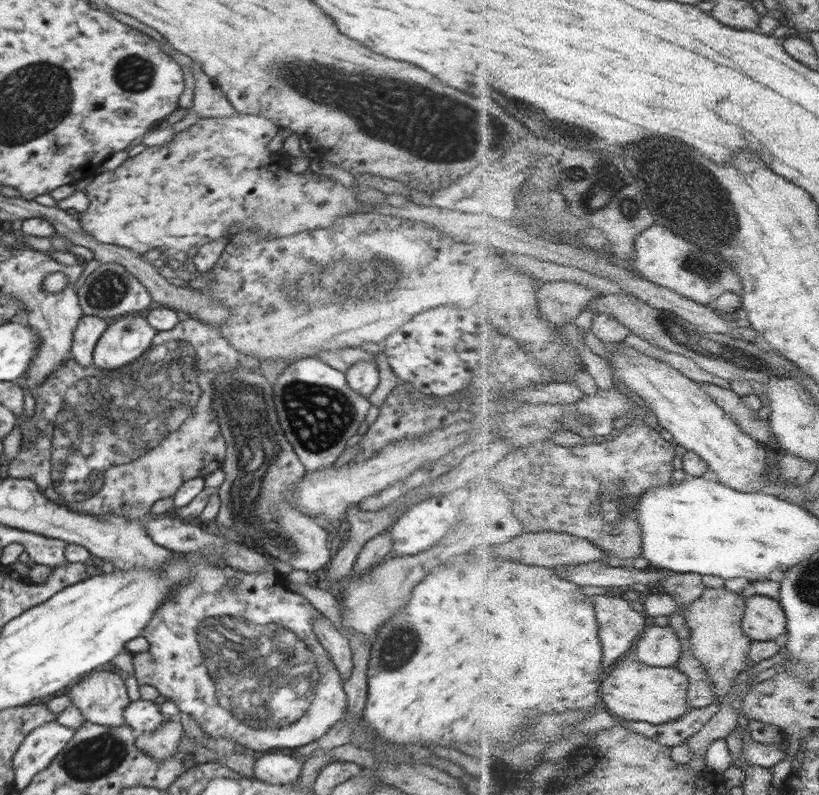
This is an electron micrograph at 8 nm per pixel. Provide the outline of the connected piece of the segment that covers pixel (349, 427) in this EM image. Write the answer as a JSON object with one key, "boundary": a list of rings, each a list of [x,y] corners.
{"boundary":[[[313,356],[290,363],[273,384],[273,399],[280,426],[304,465],[305,474],[331,466],[343,450],[359,438],[358,428],[371,404],[368,397],[352,390],[347,384],[344,373]]]}

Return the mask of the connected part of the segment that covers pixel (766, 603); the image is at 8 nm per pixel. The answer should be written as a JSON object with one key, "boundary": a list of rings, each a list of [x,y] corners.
{"boundary":[[[756,594],[747,600],[743,626],[753,640],[782,640],[789,632],[789,618],[780,600]]]}

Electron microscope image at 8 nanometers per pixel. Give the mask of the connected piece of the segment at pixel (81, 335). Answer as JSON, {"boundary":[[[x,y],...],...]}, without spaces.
{"boundary":[[[82,315],[73,332],[71,356],[80,366],[92,366],[93,350],[108,324],[103,318]]]}

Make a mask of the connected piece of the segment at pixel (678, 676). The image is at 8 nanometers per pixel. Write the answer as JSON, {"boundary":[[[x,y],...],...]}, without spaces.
{"boundary":[[[624,660],[621,664],[616,670],[609,670],[610,678],[602,685],[603,698],[612,715],[630,721],[668,724],[684,718],[693,709],[689,704],[691,678],[678,666],[652,666],[640,660]]]}

